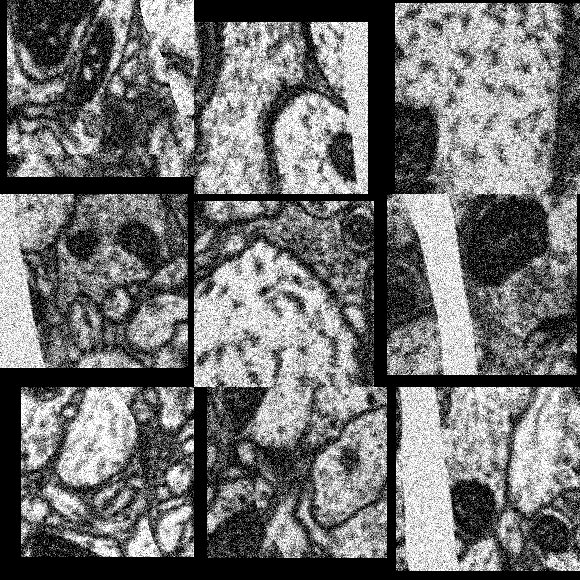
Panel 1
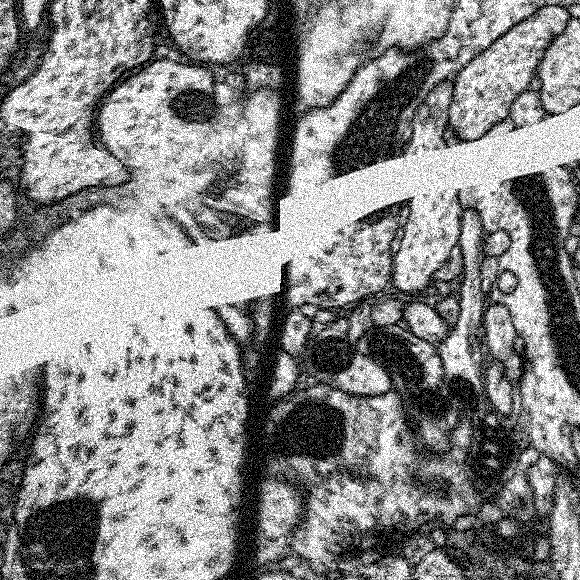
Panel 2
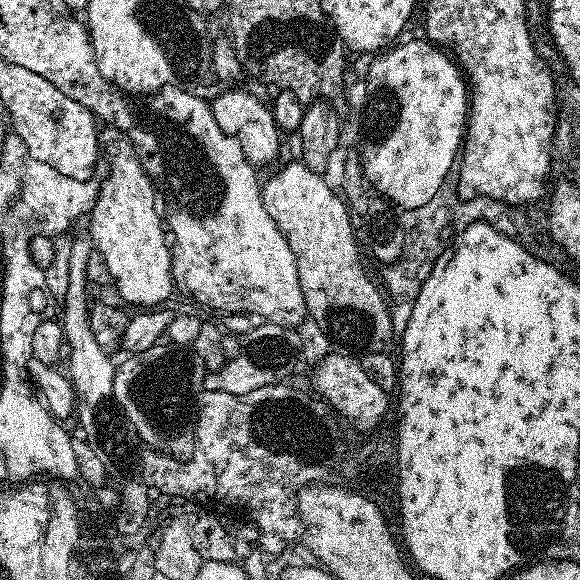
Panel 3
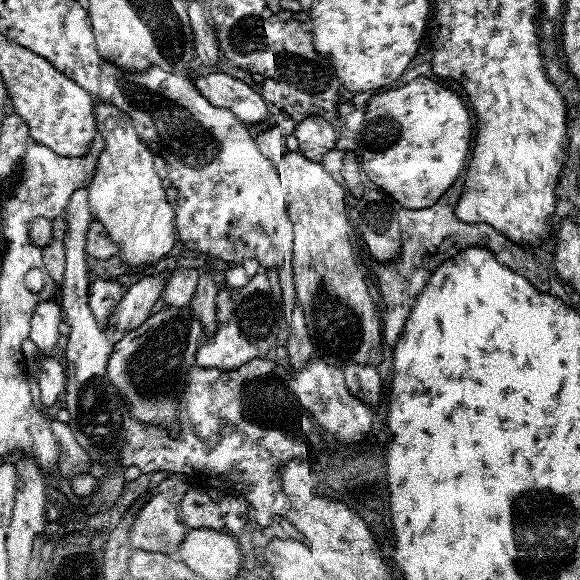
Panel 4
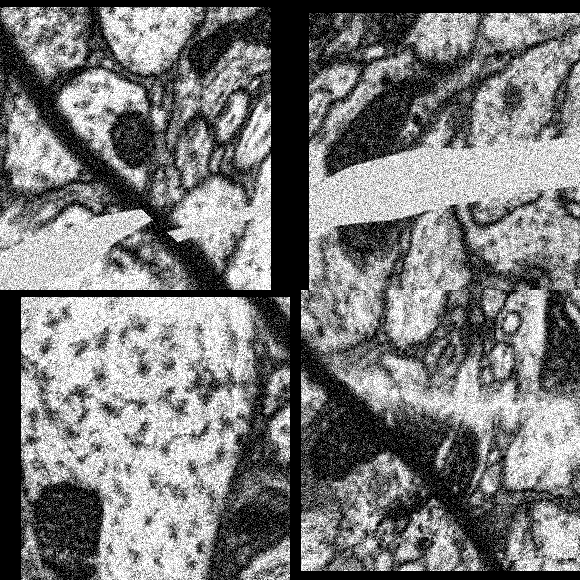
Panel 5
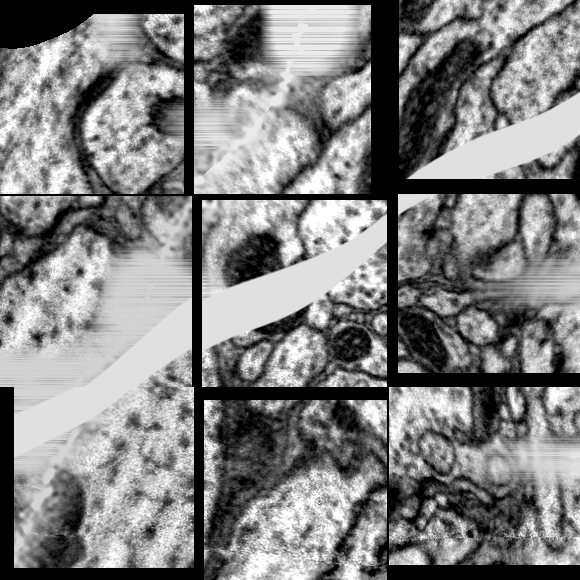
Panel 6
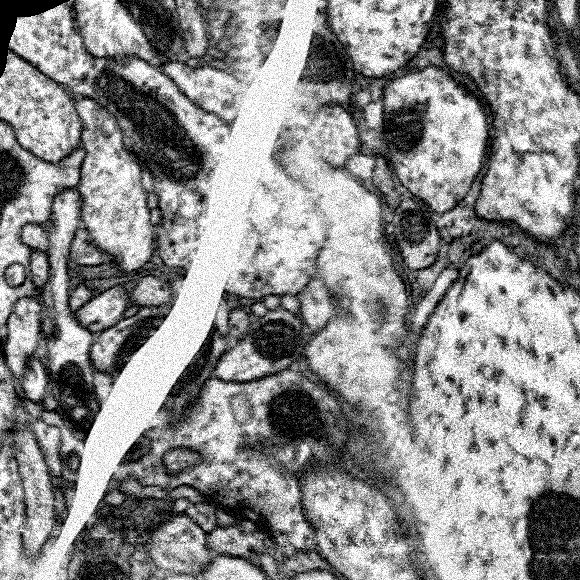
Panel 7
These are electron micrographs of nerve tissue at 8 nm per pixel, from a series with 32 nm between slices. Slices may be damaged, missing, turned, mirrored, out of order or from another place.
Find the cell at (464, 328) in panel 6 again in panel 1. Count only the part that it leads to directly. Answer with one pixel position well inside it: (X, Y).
(68, 505)

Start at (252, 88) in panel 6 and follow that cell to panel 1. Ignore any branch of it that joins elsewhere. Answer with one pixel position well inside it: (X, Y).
(87, 322)

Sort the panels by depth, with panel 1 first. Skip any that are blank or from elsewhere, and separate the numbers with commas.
1, 5, 3, 4, 2, 7, 6

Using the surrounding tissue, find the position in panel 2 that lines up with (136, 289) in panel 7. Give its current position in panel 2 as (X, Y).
(405, 306)

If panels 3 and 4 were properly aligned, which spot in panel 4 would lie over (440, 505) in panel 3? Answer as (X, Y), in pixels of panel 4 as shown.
(440, 528)

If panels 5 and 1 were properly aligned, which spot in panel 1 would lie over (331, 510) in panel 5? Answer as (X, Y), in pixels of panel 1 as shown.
(486, 311)

